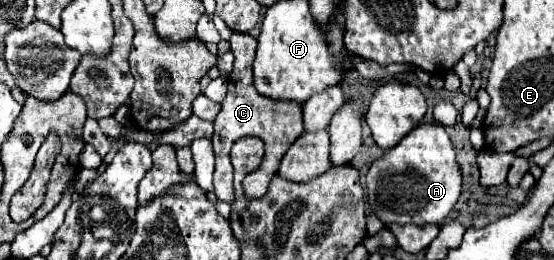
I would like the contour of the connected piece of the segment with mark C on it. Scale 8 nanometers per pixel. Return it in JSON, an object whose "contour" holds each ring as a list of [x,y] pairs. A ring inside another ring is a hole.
{"contour":[[[233,33],[229,43],[231,43],[231,49],[235,53],[235,67],[227,79],[229,91],[227,91],[227,97],[223,101],[223,109],[219,111],[219,115],[215,119],[215,133],[211,137],[213,149],[215,149],[215,181],[213,181],[215,195],[217,195],[217,199],[227,201],[227,203],[233,201],[233,185],[231,185],[233,169],[231,169],[231,161],[229,161],[229,149],[239,137],[255,135],[255,137],[263,139],[263,143],[265,143],[265,157],[263,157],[261,167],[243,179],[245,197],[259,199],[267,193],[269,181],[277,173],[279,161],[285,155],[287,147],[291,147],[291,143],[303,133],[303,115],[301,115],[303,107],[299,103],[267,99],[265,95],[259,95],[255,91],[251,69],[253,69],[257,39],[247,35],[247,33]]]}

